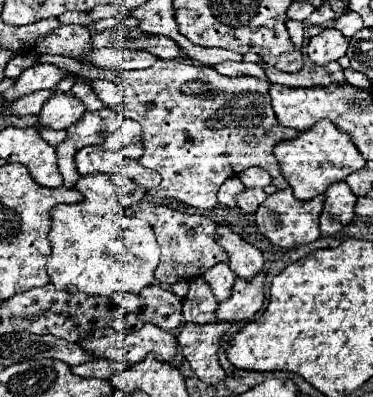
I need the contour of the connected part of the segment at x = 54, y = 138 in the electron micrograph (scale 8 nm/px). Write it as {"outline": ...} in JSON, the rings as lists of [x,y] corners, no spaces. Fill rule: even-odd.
{"outline":[[[38,127],[40,129],[40,135],[42,135],[42,139],[46,141],[46,143],[50,143],[52,147],[58,147],[64,139],[66,139],[66,131],[62,129],[62,131],[54,131],[54,129],[50,129],[50,127]]]}

